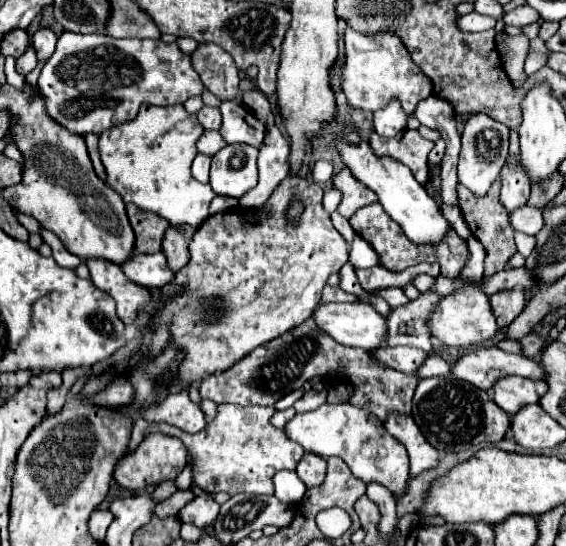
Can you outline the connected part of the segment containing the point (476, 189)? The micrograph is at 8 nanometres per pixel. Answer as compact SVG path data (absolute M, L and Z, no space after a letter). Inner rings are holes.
M475 113L469 115L465 129L461 133L461 153L459 153L459 165L457 165L457 177L459 183L465 185L475 195L485 195L491 187L491 183L499 177L501 167L507 161L507 149L509 149L509 129L507 125L495 121L489 115Z

